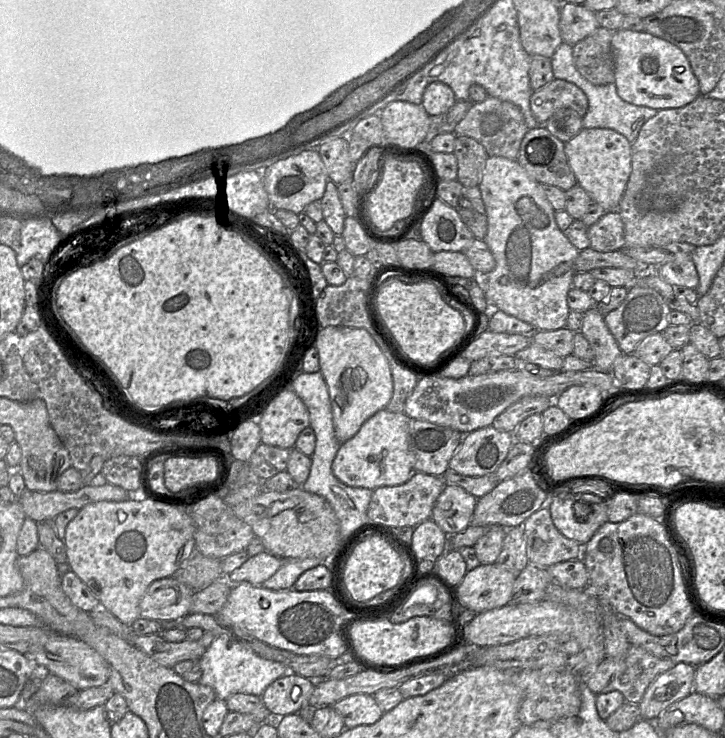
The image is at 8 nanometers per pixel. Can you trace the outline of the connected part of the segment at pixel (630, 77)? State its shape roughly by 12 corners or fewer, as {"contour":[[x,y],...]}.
{"contour":[[645,31],[611,39],[622,100],[656,110],[700,95],[686,55]]}

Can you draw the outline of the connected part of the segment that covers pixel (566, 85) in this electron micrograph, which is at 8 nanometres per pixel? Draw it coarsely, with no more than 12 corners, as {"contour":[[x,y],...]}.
{"contour":[[553,79],[533,91],[539,125],[561,108],[582,118],[588,98],[575,84]]}

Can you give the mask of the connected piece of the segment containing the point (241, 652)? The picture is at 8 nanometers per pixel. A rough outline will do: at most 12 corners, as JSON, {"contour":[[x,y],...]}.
{"contour":[[227,635],[198,663],[220,700],[261,696],[289,672]]}

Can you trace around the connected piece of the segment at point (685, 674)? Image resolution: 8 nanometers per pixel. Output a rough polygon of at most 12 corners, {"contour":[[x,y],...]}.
{"contour":[[678,663],[649,685],[638,704],[657,719],[693,692],[696,667]]}

